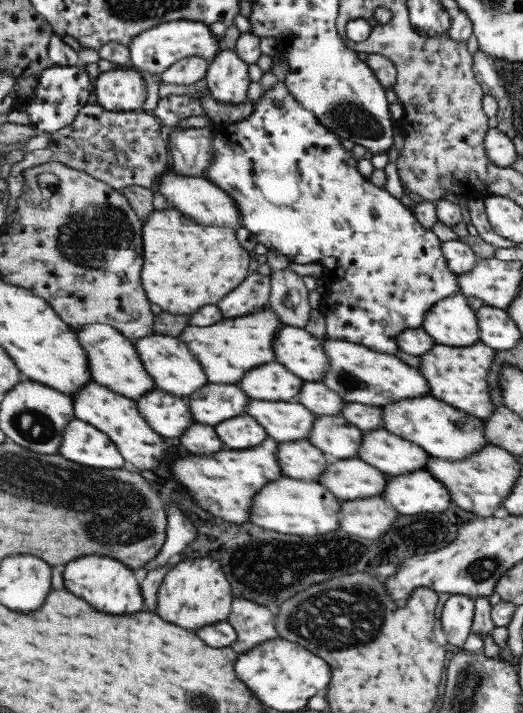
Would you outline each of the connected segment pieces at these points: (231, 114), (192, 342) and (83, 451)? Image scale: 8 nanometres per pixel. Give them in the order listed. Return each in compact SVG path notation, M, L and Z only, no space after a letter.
M213 96L201 97L201 104L206 110L206 114L218 125L221 122L238 123L245 120L254 111L254 102L246 98L237 104L222 103Z
M268 304L264 306L264 310L255 314L232 319L223 318L219 324L213 326L188 325L179 337L189 344L193 356L200 360L210 383L237 385L248 374L248 370L276 361L273 341L283 325L287 324L282 322L280 316Z
M75 419L65 428L61 454L73 462L95 468L123 468L125 458L120 448L99 428Z

